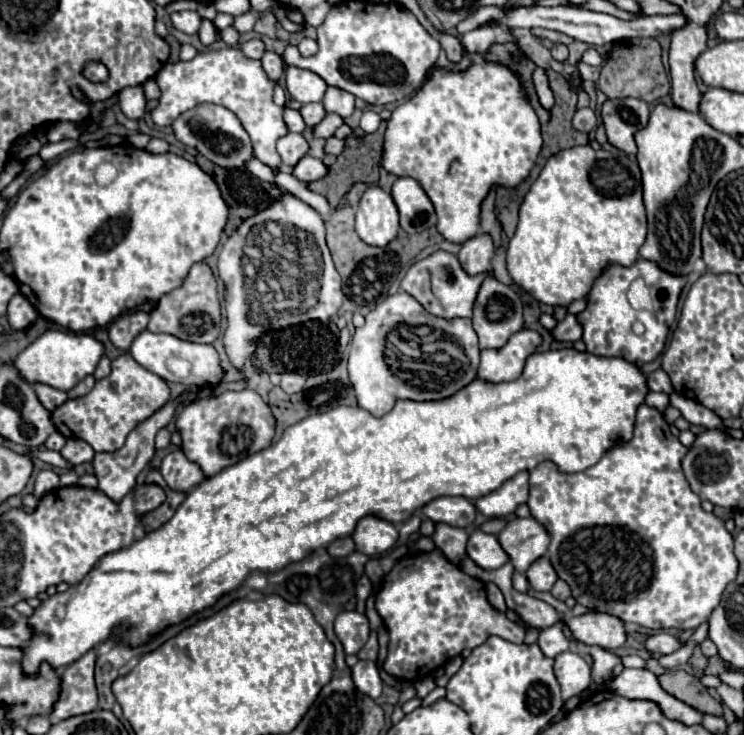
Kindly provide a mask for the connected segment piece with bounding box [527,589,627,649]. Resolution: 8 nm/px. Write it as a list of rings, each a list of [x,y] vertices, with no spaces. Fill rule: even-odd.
[[[530,589],[527,593],[550,604],[559,613],[562,612],[565,615],[565,622],[573,631],[573,637],[587,645],[599,645],[603,649],[617,649],[627,639],[627,627],[619,617],[613,617],[601,611],[574,616],[565,602],[554,598],[550,592],[537,592]]]

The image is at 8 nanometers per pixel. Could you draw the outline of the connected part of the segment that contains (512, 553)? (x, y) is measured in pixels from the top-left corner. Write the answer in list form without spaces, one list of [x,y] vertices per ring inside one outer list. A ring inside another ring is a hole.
[[[517,517],[511,519],[499,533],[499,543],[509,555],[515,569],[519,573],[525,573],[533,561],[545,555],[549,547],[549,533],[535,517]]]

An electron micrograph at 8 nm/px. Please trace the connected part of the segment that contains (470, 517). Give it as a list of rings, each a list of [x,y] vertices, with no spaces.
[[[437,497],[429,501],[421,511],[435,525],[445,523],[445,525],[463,527],[463,529],[473,525],[475,513],[477,513],[473,501],[467,501],[465,497]]]

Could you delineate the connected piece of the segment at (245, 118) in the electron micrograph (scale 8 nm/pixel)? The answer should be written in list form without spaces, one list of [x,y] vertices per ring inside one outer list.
[[[227,47],[219,51],[209,51],[205,55],[197,55],[191,61],[165,63],[161,73],[157,73],[155,81],[161,87],[159,105],[151,113],[155,125],[171,125],[179,115],[194,107],[198,101],[223,105],[239,117],[239,121],[251,135],[255,157],[279,169],[281,157],[275,151],[275,141],[287,133],[287,127],[281,117],[283,107],[277,107],[273,103],[275,83],[267,79],[261,61],[243,57],[239,47]]]

